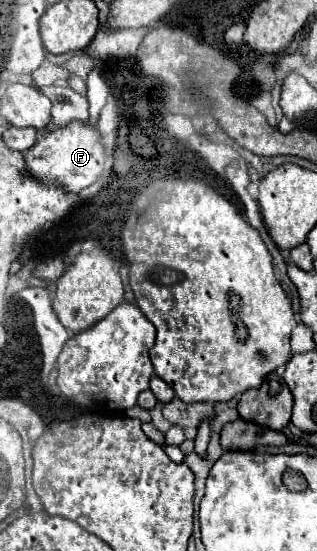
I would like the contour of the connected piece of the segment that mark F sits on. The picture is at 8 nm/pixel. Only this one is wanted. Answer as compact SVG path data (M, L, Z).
M74 121L40 137L36 145L32 145L32 149L24 151L24 161L28 175L32 175L32 179L40 181L42 185L56 185L62 187L66 193L80 193L84 187L92 185L104 171L106 151L100 145L98 129Z

